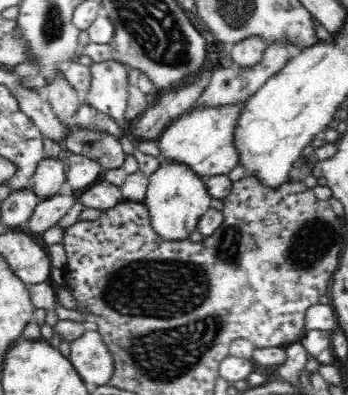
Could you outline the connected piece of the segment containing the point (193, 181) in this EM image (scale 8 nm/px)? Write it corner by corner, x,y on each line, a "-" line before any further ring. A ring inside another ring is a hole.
160,159
158,168
149,175
147,192
142,201
150,211
152,228
166,240
181,240
194,229
197,223
211,209
212,195
208,192
204,177
192,170
190,165
174,159

